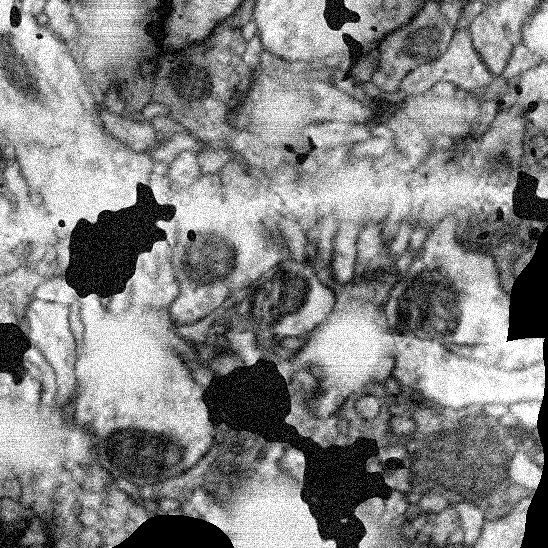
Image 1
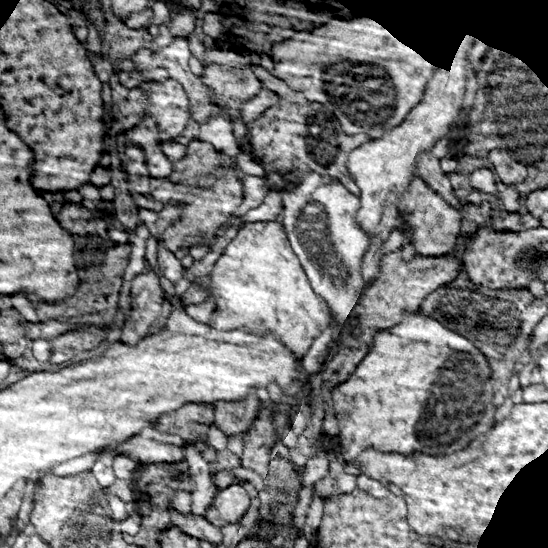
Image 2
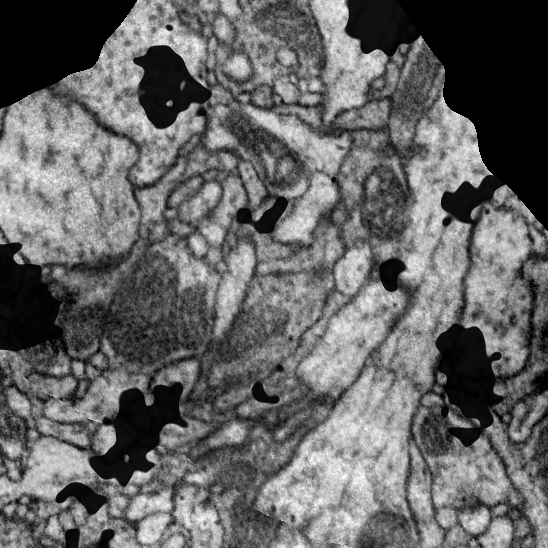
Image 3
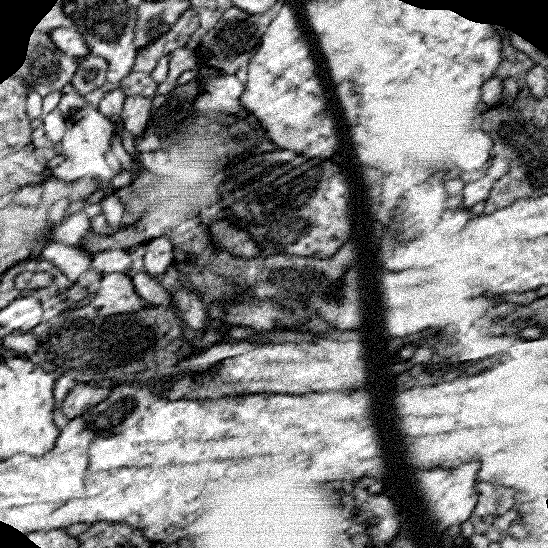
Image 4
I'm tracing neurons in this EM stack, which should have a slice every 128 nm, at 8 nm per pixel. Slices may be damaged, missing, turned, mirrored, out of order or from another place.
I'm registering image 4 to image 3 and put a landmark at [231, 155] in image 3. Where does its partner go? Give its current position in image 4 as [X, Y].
[389, 207]

